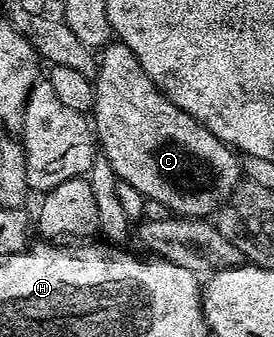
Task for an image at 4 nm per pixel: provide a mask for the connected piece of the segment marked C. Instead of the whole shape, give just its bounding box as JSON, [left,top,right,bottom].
[94,39,242,218]

